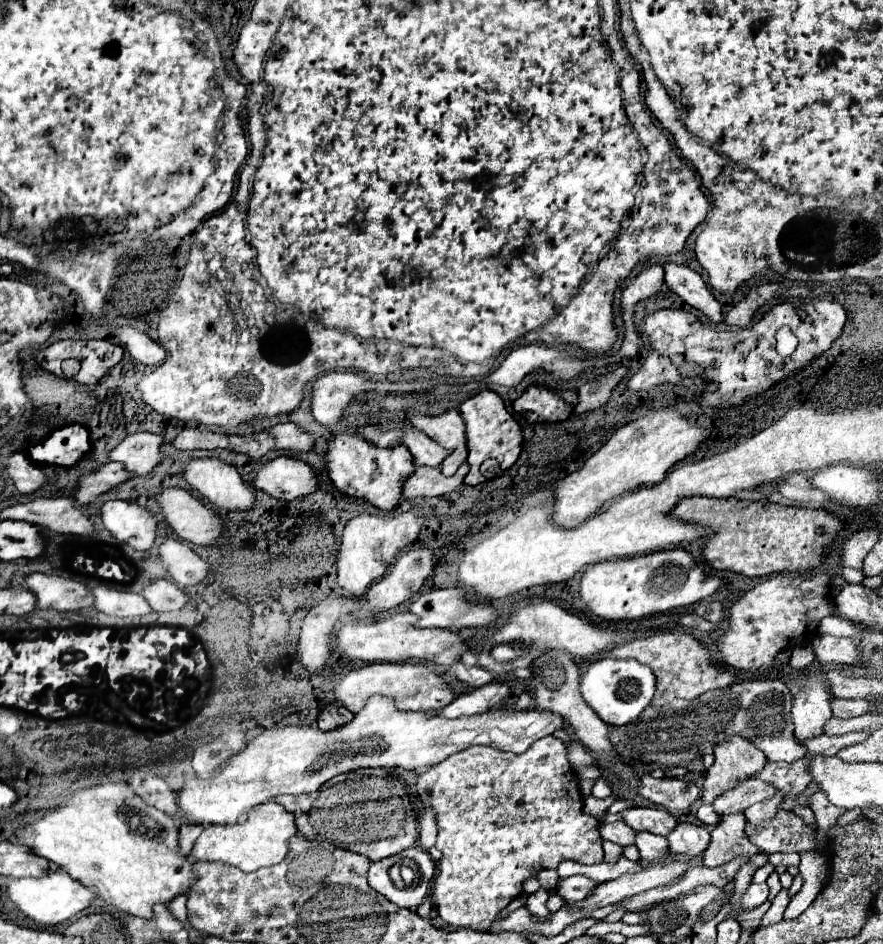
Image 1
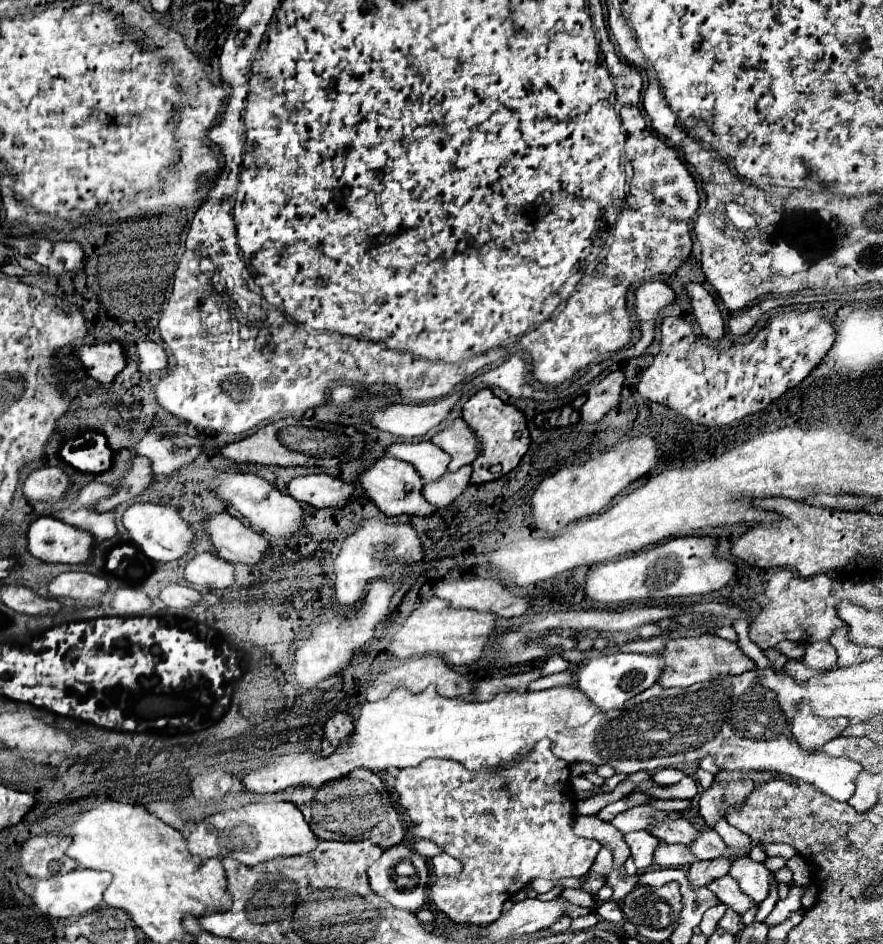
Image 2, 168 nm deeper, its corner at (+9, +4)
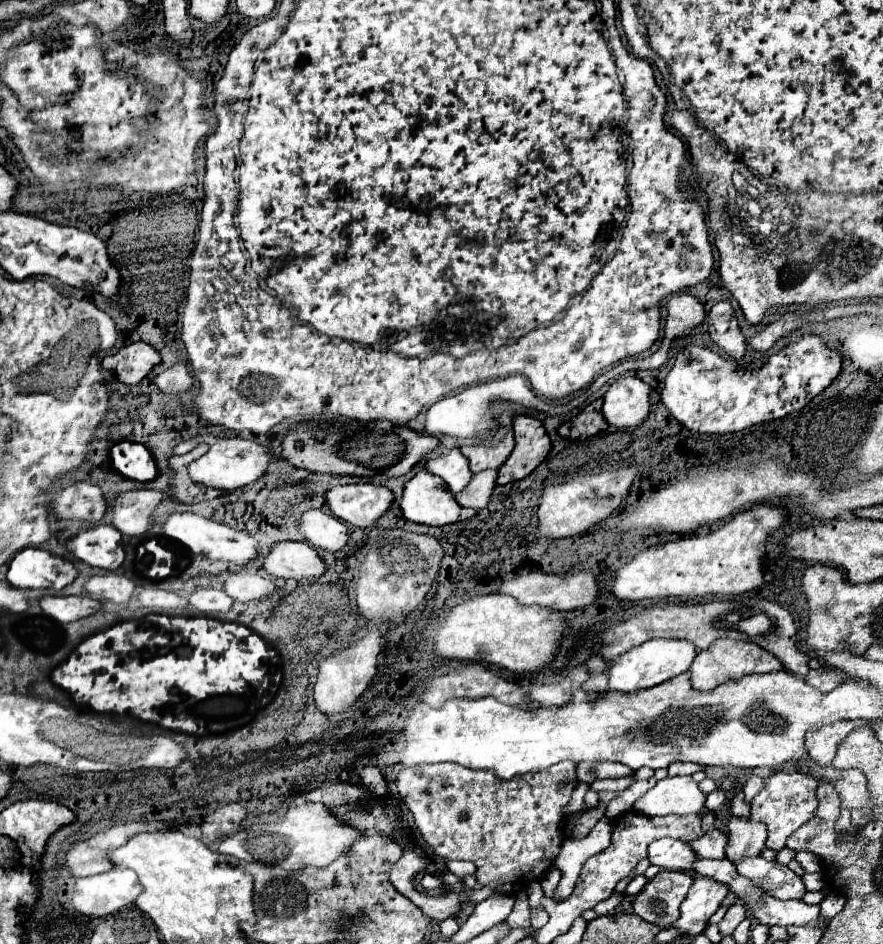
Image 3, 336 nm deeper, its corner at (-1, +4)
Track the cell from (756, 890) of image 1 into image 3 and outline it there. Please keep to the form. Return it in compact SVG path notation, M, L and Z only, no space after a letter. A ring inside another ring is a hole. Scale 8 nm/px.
M761 855L741 857L735 863L735 869L739 875L755 881L757 887L777 899L801 899L801 895L805 893L801 877L797 877L787 865L767 861Z

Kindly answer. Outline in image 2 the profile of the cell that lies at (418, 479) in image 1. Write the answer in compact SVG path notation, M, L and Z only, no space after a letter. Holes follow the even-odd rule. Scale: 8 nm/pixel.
M465 465L455 473L443 475L435 483L425 483L423 495L435 507L449 507L469 487L469 479L471 479L471 465Z

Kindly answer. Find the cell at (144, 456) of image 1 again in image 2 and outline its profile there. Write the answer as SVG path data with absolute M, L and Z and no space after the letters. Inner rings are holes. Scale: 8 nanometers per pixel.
M147 435L139 441L135 451L151 459L155 475L171 477L203 453L203 441L189 435Z

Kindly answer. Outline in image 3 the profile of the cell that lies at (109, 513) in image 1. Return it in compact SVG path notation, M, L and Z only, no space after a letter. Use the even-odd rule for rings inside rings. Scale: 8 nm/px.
M171 513L167 515L161 533L169 539L179 541L181 545L185 545L193 555L203 555L207 559L225 559L229 561L233 567L245 567L251 559L257 557L257 543L243 531L231 529L223 523L205 519L201 515L195 513Z

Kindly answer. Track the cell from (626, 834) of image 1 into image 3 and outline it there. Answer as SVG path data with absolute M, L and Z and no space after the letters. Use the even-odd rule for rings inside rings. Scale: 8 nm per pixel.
M663 837L649 845L649 861L661 869L689 869L689 863L693 863L695 857L693 849L681 839Z

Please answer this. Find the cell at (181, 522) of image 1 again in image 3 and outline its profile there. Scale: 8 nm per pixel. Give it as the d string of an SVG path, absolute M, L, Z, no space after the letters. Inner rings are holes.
M279 541L265 555L263 569L281 579L315 579L325 573L325 563L307 543Z

